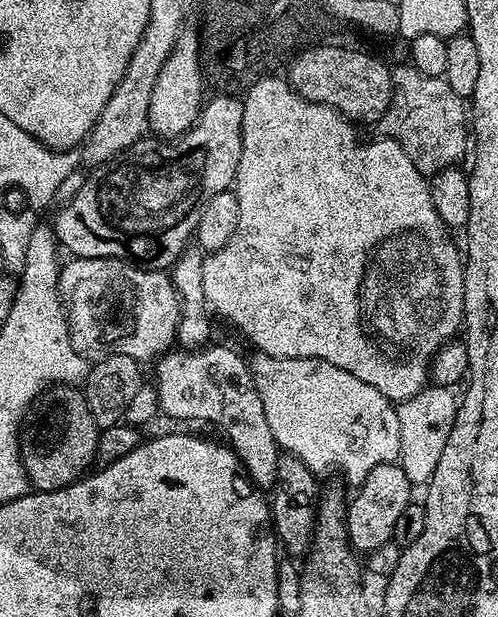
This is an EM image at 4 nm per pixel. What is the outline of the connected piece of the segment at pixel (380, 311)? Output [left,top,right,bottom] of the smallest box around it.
[202,74,464,402]

